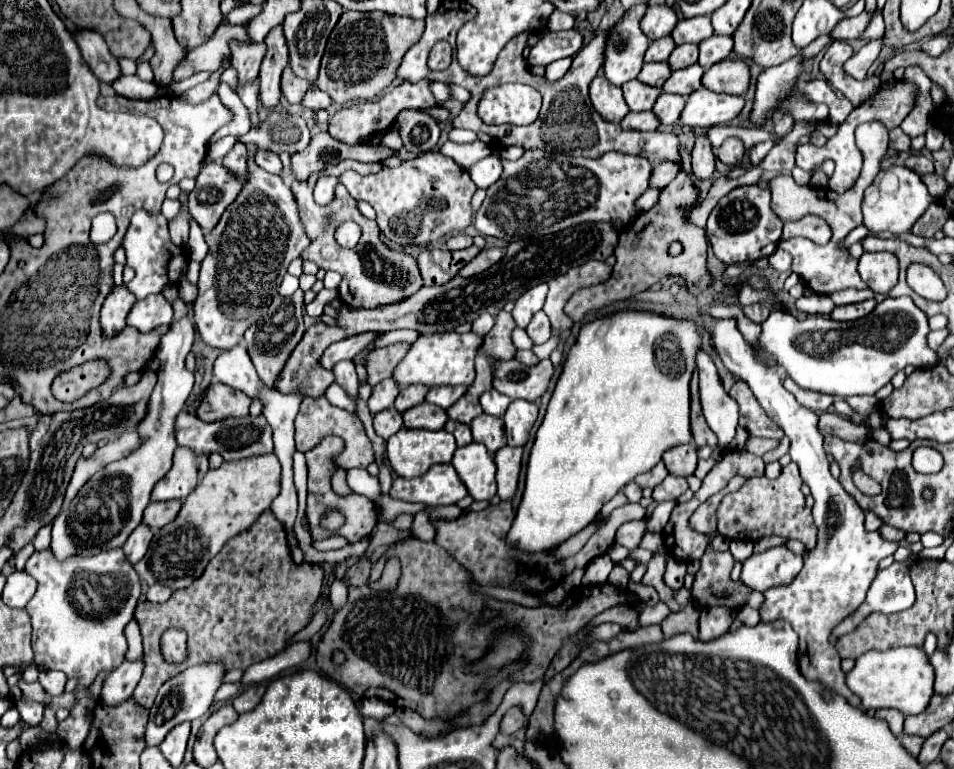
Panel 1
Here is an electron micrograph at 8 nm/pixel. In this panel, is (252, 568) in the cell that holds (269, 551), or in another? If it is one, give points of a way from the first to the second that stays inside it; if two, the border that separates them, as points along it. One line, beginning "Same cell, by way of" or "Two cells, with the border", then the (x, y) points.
Same cell, by way of (262, 559)

